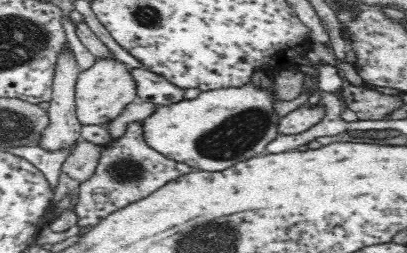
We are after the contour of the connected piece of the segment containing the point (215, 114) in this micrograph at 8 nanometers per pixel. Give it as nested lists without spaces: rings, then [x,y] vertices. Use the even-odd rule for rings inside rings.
[[[251,82],[240,88],[222,88],[201,92],[194,99],[182,99],[168,105],[157,105],[156,110],[143,120],[143,141],[170,160],[191,166],[194,170],[218,172],[234,166],[237,162],[266,153],[266,145],[279,137],[277,122],[280,117],[272,105],[275,102],[271,87],[260,88]]]

